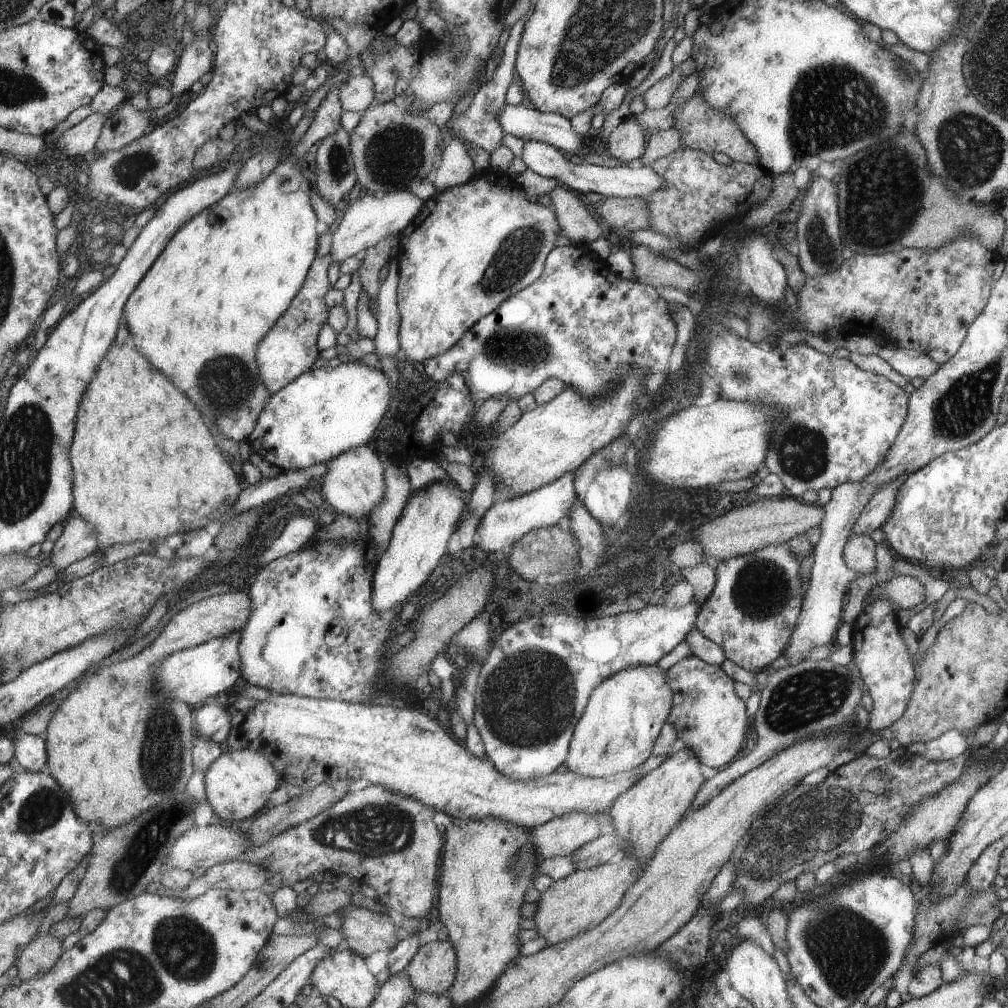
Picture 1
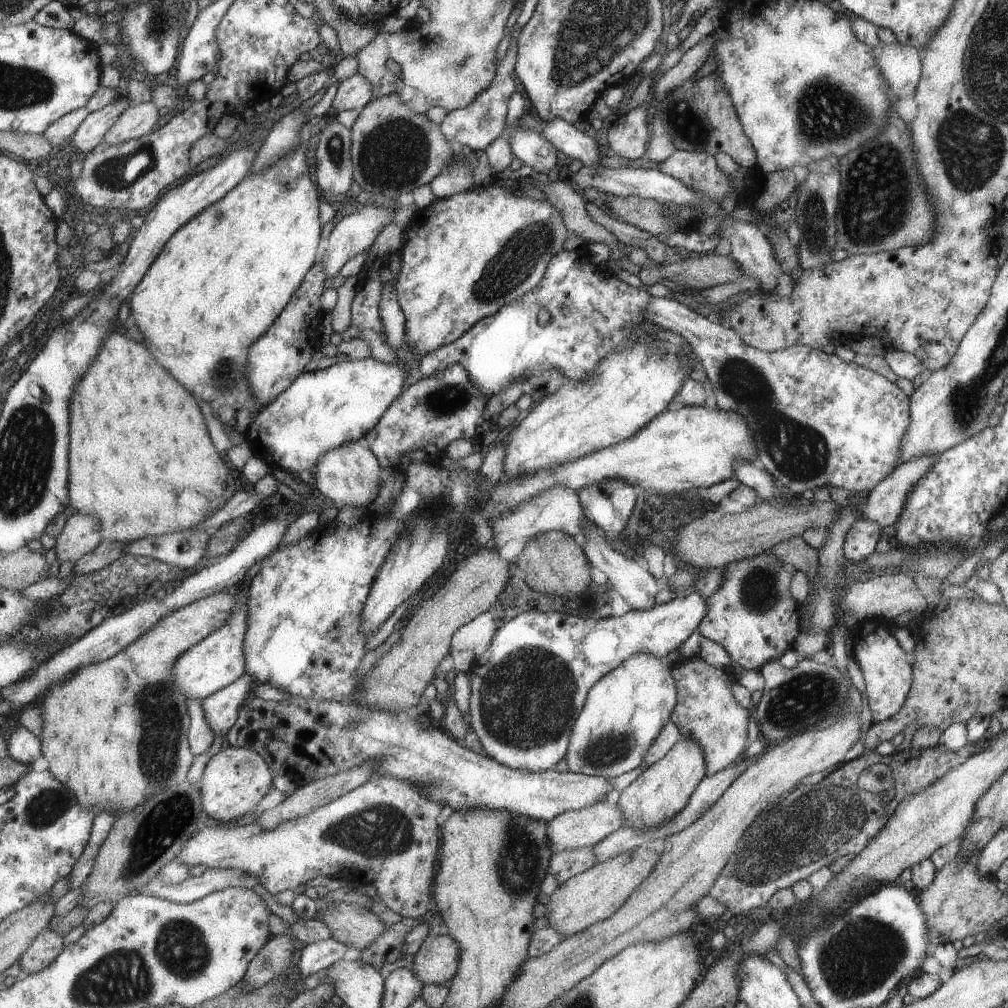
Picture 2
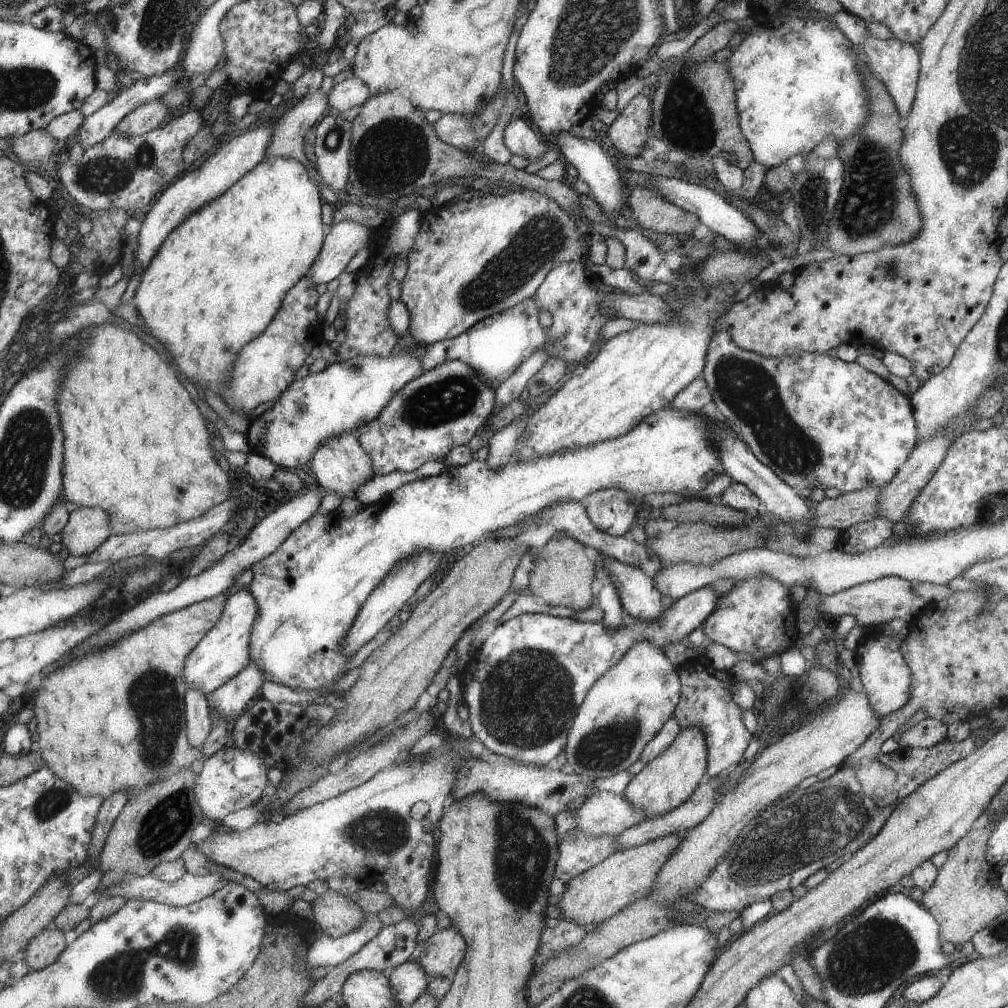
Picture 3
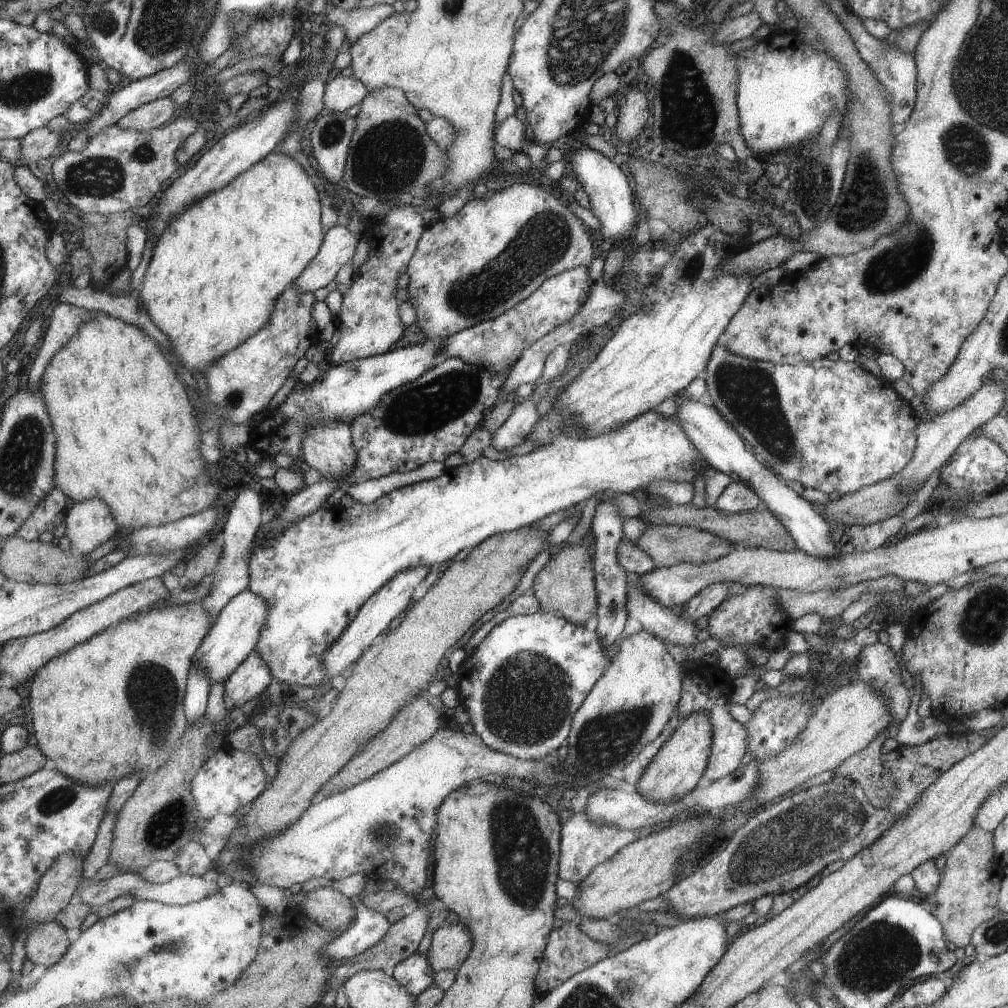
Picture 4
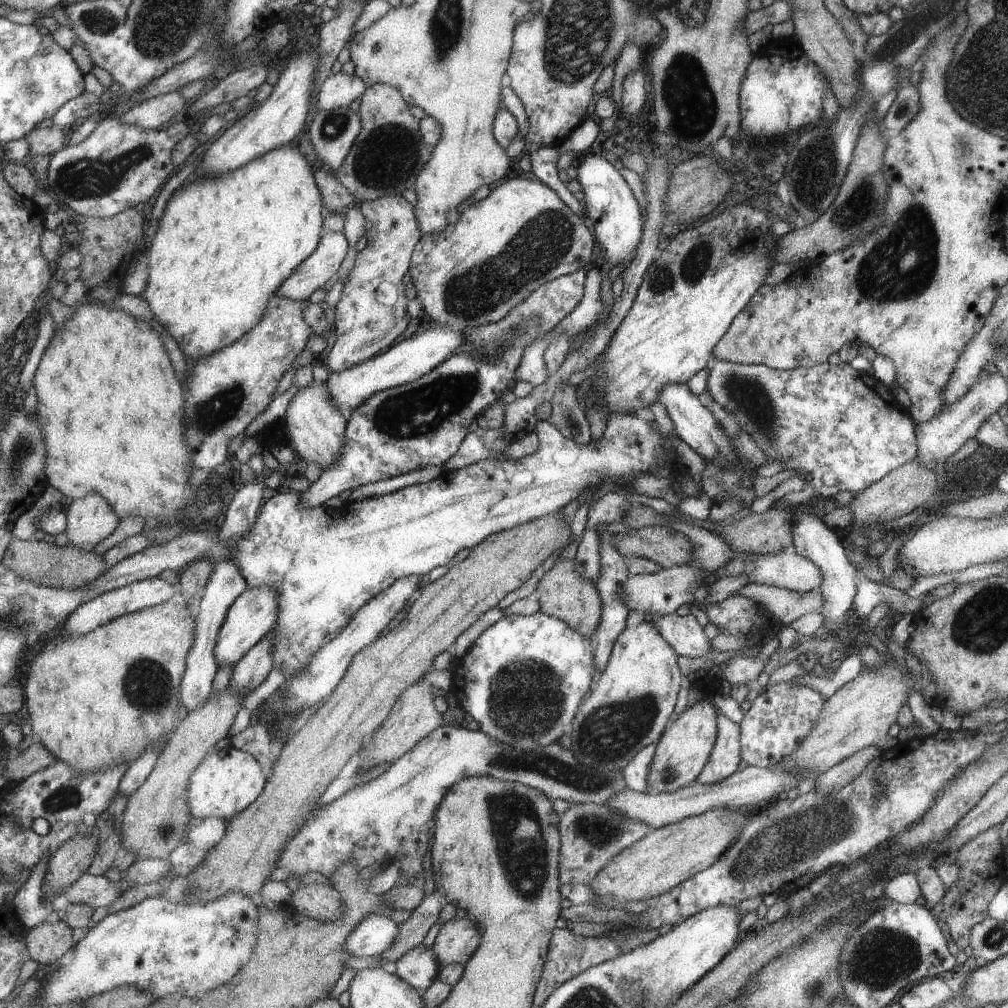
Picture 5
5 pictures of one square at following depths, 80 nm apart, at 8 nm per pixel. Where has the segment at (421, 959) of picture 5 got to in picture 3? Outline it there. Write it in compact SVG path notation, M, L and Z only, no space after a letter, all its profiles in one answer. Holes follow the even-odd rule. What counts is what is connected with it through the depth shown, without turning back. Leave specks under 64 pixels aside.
M416 955L391 970L390 982L401 1006L411 1006L428 990L430 979Z

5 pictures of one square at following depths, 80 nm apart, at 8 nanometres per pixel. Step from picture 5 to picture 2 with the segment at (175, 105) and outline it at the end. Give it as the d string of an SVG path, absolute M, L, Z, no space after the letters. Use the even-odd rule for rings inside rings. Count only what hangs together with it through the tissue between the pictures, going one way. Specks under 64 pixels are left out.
M153 102L131 105L112 124L102 142L120 145L149 134L159 120L160 108Z

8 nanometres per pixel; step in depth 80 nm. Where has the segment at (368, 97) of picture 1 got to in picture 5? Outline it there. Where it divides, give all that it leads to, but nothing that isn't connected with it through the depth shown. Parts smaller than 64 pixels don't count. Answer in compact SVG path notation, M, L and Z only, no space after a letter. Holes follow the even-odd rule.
M333 73L318 94L319 109L348 107L367 92L368 84L356 74Z

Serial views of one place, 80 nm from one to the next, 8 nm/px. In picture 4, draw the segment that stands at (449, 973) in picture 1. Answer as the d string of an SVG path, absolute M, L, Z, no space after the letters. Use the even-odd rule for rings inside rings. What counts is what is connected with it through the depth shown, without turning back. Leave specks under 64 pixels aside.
M458 922L450 926L445 924L435 931L431 948L426 953L426 956L430 961L433 972L455 971L465 960L465 957L468 956L471 948L472 935L469 934L469 931L461 923Z

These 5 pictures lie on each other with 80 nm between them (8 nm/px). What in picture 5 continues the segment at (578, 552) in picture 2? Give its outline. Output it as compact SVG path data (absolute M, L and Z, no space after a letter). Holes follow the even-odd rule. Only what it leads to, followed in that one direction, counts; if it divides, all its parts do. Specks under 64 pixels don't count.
M573 559L559 560L541 576L537 582L534 599L539 603L539 611L543 614L562 620L570 629L579 634L592 636L599 622L601 601L596 591L595 582L582 577L574 565Z

